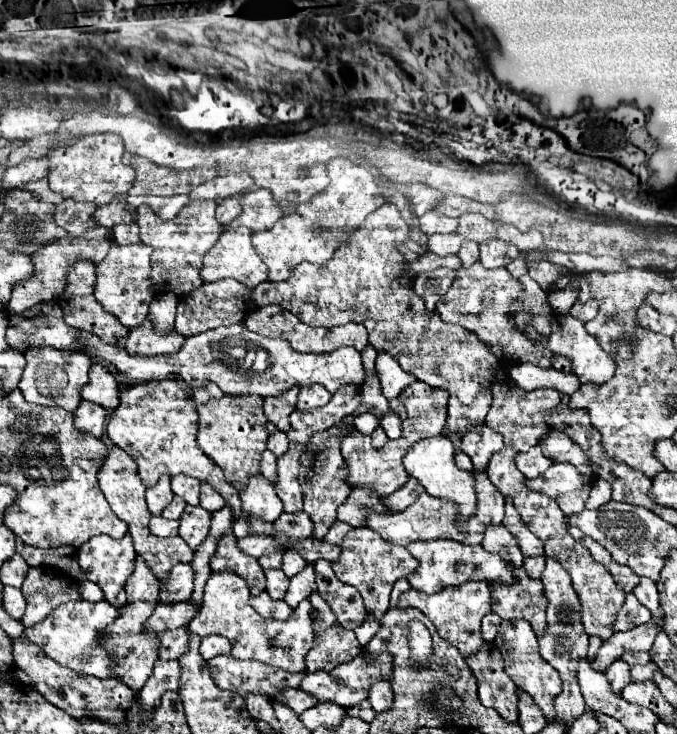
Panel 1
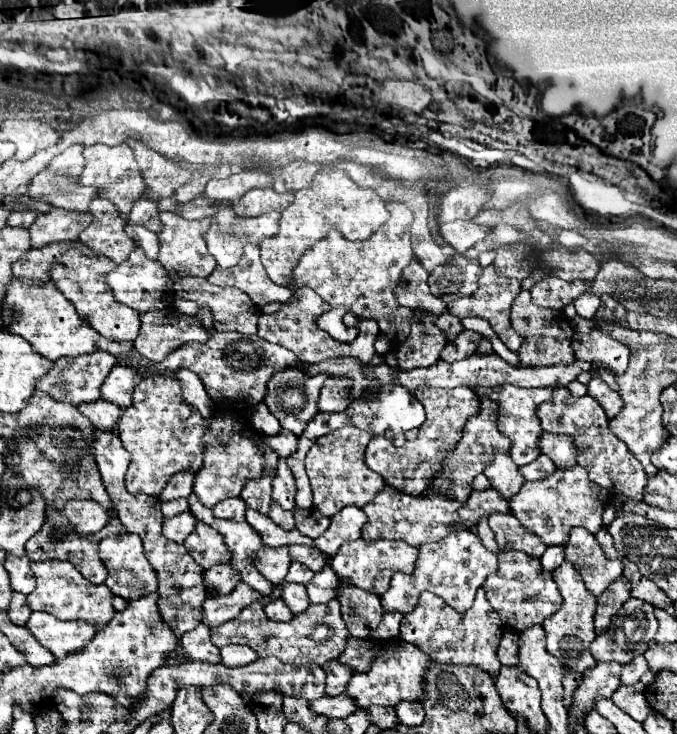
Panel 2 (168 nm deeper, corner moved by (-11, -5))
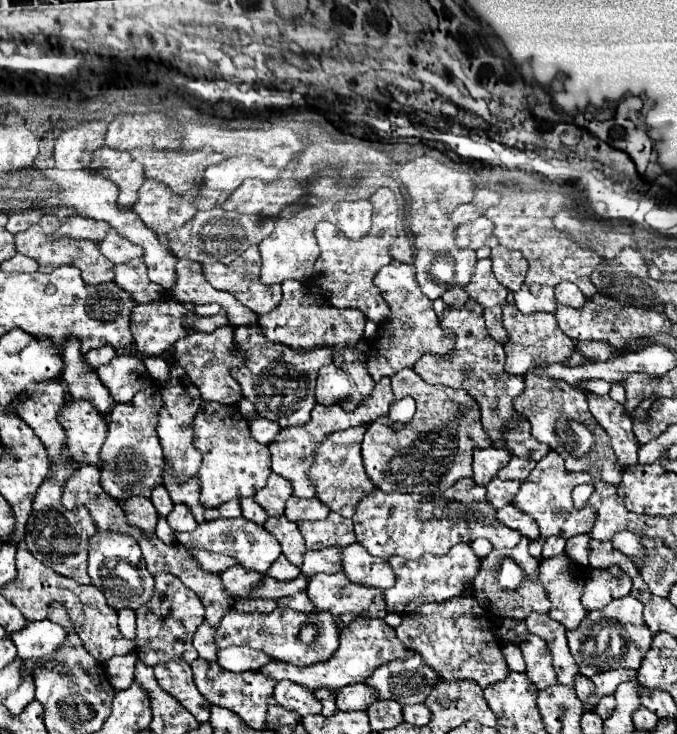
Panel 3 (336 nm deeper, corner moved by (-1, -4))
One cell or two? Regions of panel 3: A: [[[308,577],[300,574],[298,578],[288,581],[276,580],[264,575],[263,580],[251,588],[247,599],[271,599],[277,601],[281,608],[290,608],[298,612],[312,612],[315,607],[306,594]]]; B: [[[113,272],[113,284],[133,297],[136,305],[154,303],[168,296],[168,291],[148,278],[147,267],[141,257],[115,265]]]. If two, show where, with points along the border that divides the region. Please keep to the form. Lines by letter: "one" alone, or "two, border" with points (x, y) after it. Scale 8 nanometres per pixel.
A: two, border (304, 591), (299, 590), (289, 593), (276, 600)
B: one

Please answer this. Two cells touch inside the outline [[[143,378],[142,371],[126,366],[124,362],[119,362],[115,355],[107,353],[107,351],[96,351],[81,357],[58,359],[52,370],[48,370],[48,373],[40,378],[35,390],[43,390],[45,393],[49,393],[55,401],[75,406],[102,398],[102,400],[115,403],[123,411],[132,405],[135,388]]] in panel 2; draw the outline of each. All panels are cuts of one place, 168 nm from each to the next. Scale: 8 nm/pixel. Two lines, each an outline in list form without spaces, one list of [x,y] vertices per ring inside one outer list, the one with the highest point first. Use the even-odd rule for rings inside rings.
[[[96,351],[89,355],[81,357],[62,357],[55,361],[52,370],[48,370],[40,381],[38,381],[35,390],[43,390],[49,393],[52,399],[68,403],[69,405],[80,405],[80,403],[91,403],[101,398],[102,384],[110,374],[110,370],[119,362],[119,359],[107,351]]]
[[[118,362],[100,388],[102,400],[115,403],[121,411],[126,410],[132,405],[135,388],[143,378],[142,371]]]

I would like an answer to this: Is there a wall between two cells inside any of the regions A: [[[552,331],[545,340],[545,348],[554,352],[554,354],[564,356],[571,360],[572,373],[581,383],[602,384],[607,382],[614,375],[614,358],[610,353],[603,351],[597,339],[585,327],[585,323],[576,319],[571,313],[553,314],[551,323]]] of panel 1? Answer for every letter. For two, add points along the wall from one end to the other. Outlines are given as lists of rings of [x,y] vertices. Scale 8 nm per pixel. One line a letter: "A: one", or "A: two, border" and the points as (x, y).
A: one

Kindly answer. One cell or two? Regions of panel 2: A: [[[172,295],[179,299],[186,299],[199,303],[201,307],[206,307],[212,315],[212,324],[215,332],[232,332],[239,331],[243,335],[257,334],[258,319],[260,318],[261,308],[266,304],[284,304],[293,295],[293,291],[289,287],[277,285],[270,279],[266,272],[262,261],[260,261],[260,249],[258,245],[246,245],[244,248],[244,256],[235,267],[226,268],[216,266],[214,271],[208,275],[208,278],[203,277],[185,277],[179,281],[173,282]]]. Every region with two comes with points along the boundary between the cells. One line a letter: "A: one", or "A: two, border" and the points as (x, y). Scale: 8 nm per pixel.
A: two, border (208, 278), (212, 284), (238, 288), (260, 308)

